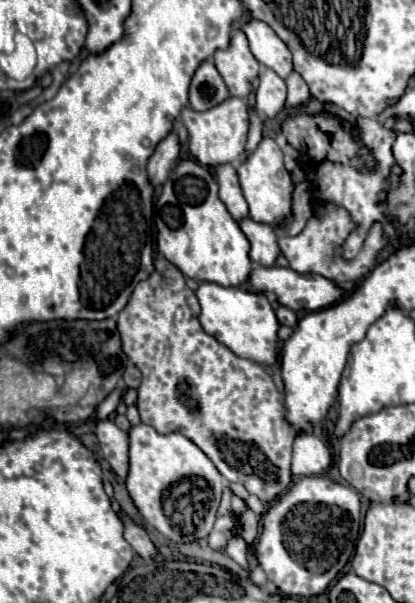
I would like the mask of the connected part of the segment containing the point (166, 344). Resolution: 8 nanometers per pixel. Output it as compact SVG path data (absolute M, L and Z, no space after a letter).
M159 255L155 259L155 273L135 287L127 307L117 319L123 351L143 373L143 381L137 389L141 421L155 427L159 433L183 433L215 463L225 479L243 483L249 493L261 499L261 503L269 503L291 483L289 467L295 431L285 421L283 393L275 387L273 377L263 365L237 357L215 337L207 335L197 321L197 313L197 297L185 285L183 273Z

